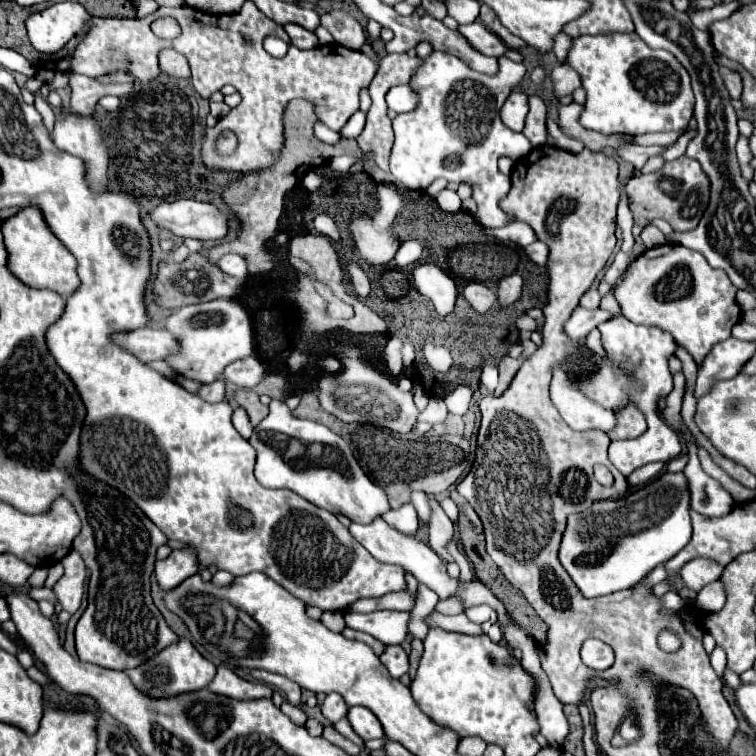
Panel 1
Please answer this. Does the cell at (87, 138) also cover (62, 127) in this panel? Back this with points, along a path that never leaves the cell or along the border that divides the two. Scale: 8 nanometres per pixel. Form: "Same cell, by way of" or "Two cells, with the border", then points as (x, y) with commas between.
Same cell, by way of (87, 131)

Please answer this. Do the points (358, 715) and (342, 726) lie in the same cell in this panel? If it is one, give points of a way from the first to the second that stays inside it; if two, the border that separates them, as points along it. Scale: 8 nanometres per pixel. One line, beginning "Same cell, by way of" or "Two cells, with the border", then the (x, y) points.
Two cells, with the border (347, 717), (354, 732), (364, 741)

